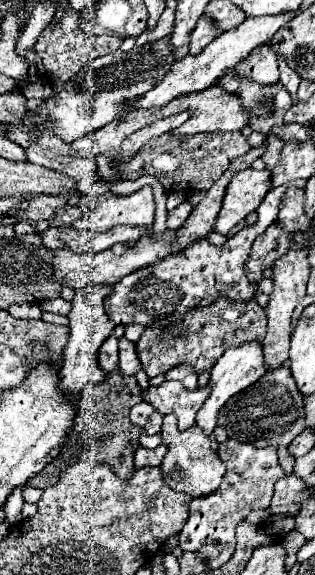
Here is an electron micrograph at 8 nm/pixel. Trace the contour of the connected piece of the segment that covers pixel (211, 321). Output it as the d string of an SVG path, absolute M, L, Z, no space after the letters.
M220 294L214 304L186 310L178 322L172 322L168 326L146 326L144 334L136 342L136 354L148 378L158 376L160 372L168 372L170 368L180 364L192 364L192 368L196 368L196 374L202 374L210 370L228 348L240 346L244 342L262 342L264 336L266 312L256 302L256 298L232 302Z

